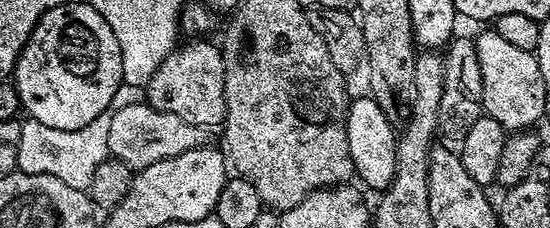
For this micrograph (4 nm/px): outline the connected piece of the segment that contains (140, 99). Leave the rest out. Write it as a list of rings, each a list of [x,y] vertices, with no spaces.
[[[121,84],[112,94],[112,102],[108,102],[105,112],[96,114],[88,126],[80,126],[80,130],[52,130],[52,126],[44,126],[44,122],[26,118],[21,121],[20,146],[18,147],[17,171],[28,174],[48,174],[52,178],[60,178],[60,182],[68,182],[68,186],[89,189],[92,174],[96,174],[96,166],[110,156],[108,150],[108,126],[112,123],[112,112],[125,110],[133,104],[146,103],[146,89],[140,86]]]

